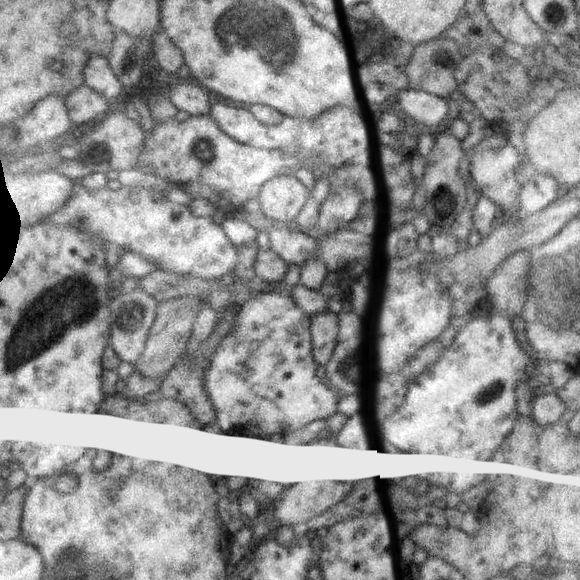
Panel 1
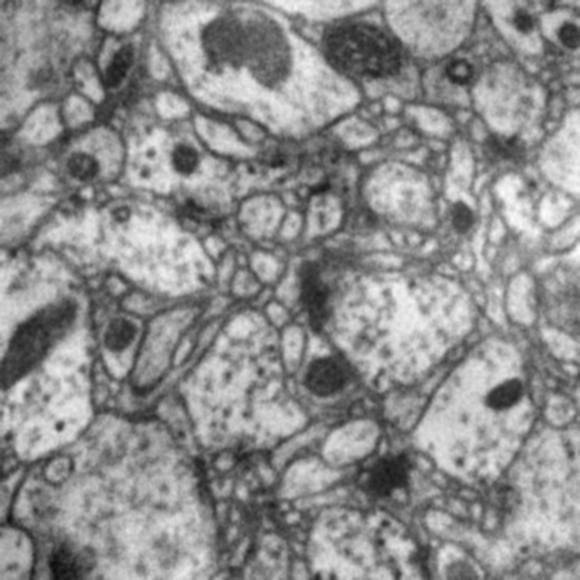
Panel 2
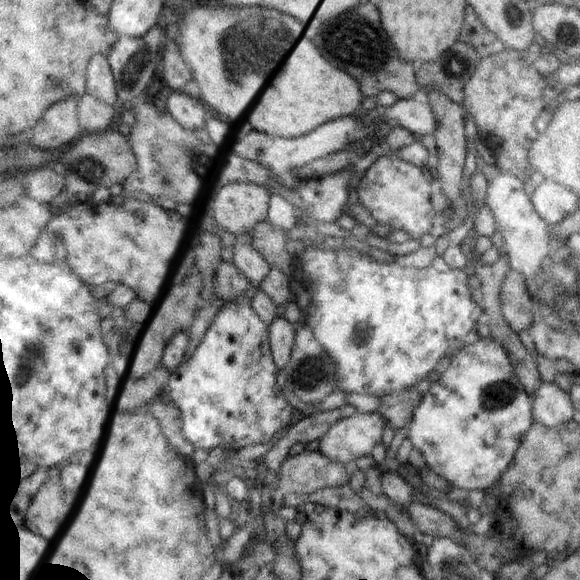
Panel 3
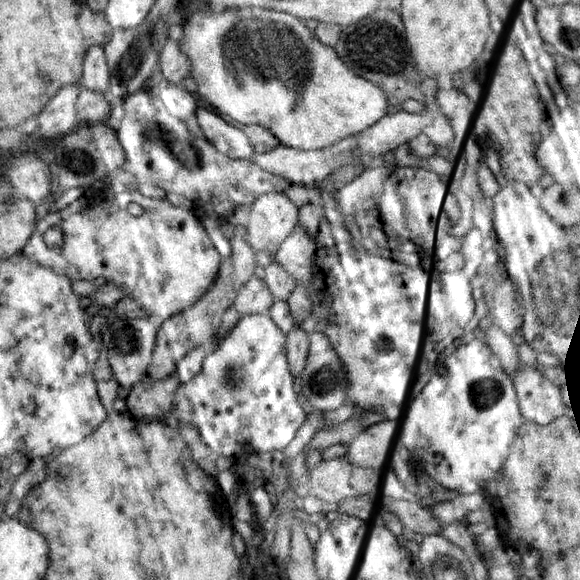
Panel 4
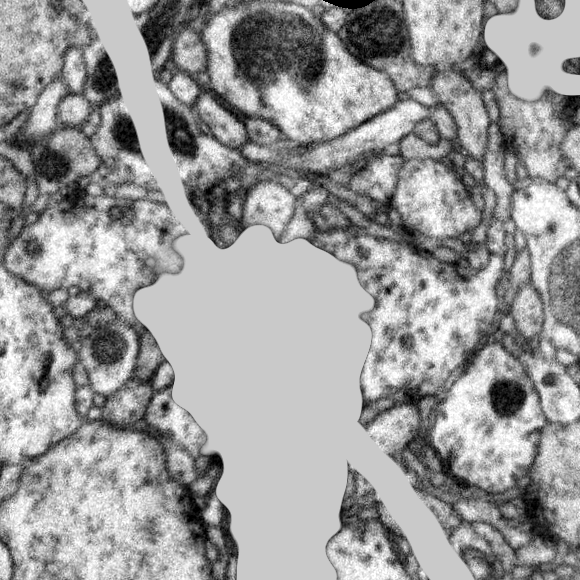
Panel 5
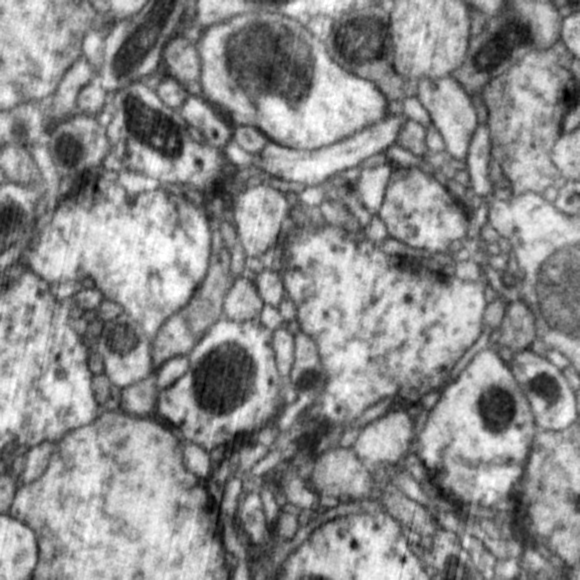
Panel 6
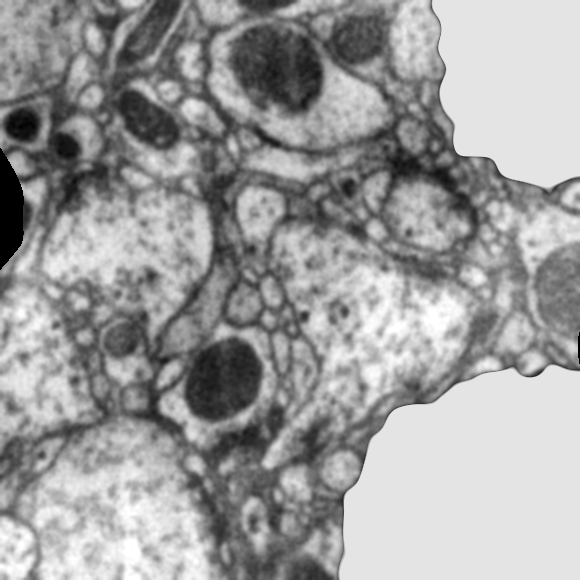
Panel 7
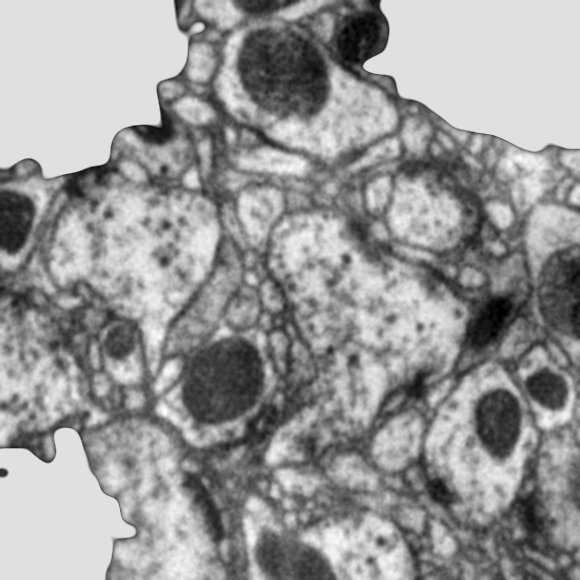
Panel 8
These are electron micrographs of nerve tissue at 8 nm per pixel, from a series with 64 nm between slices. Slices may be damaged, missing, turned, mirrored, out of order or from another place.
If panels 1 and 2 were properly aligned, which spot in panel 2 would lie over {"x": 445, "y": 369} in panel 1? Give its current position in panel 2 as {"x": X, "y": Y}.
{"x": 468, "y": 369}

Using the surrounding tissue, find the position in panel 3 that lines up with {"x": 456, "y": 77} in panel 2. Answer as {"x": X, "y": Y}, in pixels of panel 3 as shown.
{"x": 447, "y": 72}

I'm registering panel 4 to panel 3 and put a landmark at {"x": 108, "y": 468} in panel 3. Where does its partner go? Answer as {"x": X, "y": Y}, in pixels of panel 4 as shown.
{"x": 133, "y": 479}

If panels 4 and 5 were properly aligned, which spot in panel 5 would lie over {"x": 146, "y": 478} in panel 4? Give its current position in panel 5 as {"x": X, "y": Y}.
{"x": 115, "y": 487}

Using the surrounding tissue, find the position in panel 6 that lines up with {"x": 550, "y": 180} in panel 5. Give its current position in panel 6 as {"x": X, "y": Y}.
{"x": 534, "y": 189}

